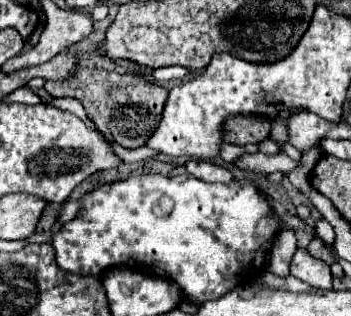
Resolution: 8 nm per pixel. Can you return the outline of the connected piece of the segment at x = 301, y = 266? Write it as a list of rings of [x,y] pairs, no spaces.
[[[297,248],[293,254],[293,262],[291,262],[291,274],[315,288],[321,290],[329,290],[333,276],[329,270],[329,264],[325,264],[319,258],[313,258],[307,248]]]

